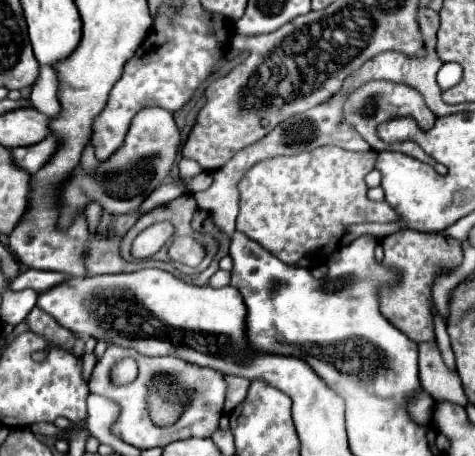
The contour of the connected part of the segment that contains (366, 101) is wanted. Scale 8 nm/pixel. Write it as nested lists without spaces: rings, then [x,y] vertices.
[[[384,80],[380,82],[368,82],[364,86],[360,86],[348,100],[348,104],[344,106],[344,118],[348,120],[348,124],[352,124],[360,136],[370,144],[372,150],[382,152],[382,150],[396,150],[396,152],[404,152],[408,156],[414,156],[420,162],[430,164],[438,174],[446,174],[446,166],[438,164],[434,158],[430,158],[416,142],[398,142],[398,144],[386,144],[384,140],[380,140],[378,136],[378,126],[386,120],[398,118],[398,116],[412,116],[416,120],[416,124],[420,126],[420,130],[430,130],[436,122],[436,116],[428,110],[428,106],[424,104],[424,100],[420,100],[420,96],[416,96],[416,92],[412,92],[412,88],[404,88],[404,84],[388,84]]]

